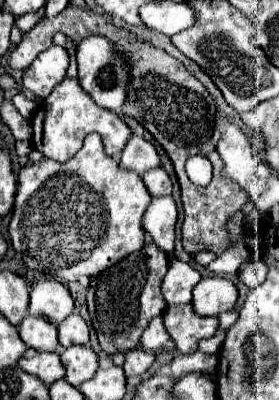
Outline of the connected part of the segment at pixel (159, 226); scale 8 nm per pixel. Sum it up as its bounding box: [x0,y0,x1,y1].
[143,196,177,254]

